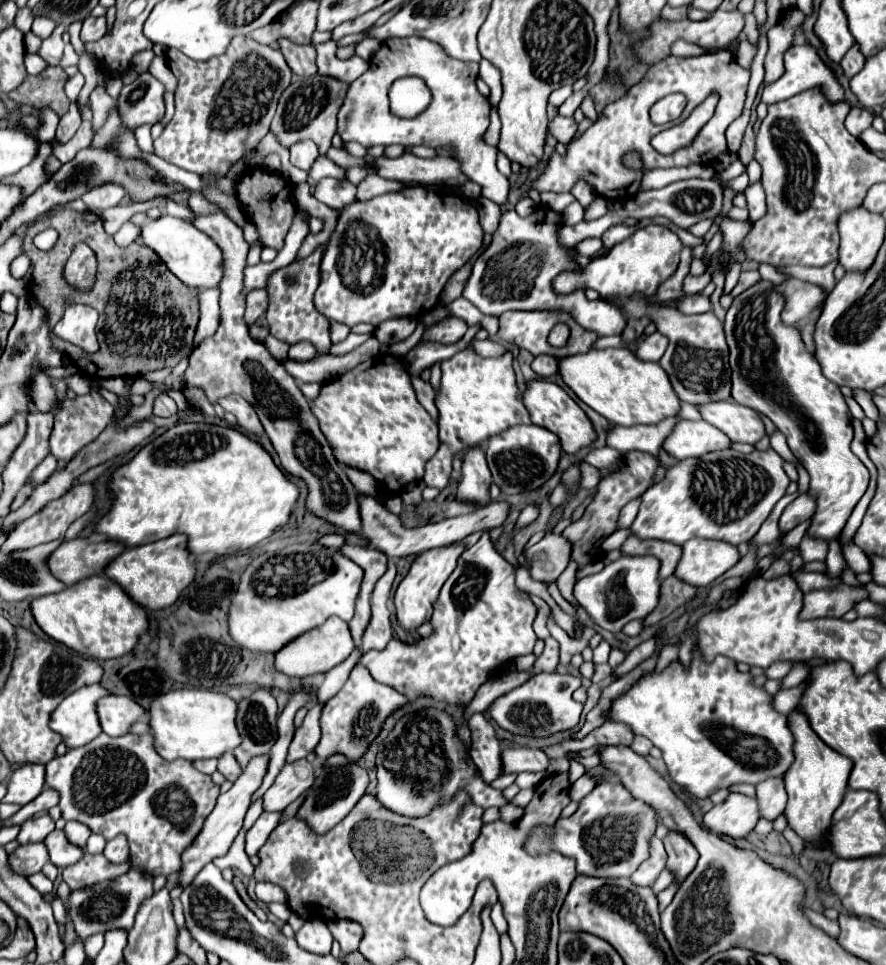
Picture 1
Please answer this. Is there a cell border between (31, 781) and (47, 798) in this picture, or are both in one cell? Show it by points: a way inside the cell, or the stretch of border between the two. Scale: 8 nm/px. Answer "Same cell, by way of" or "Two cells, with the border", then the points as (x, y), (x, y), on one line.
Two cells, with the border (19, 807), (35, 800), (45, 787)

